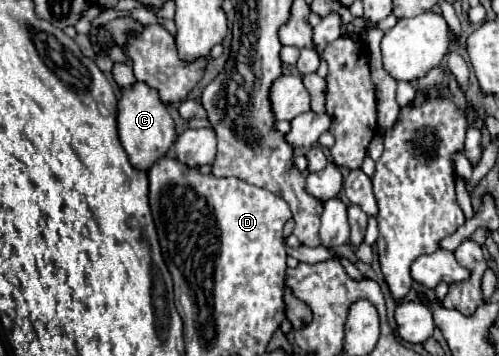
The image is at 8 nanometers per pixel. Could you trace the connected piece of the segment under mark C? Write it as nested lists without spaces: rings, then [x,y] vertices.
[[[135,83],[129,91],[121,93],[121,99],[117,103],[119,109],[119,137],[121,143],[129,155],[129,161],[139,171],[149,171],[153,163],[167,155],[169,147],[173,145],[177,133],[175,133],[175,121],[169,115],[167,107],[161,103],[155,89],[147,87],[145,83]]]

